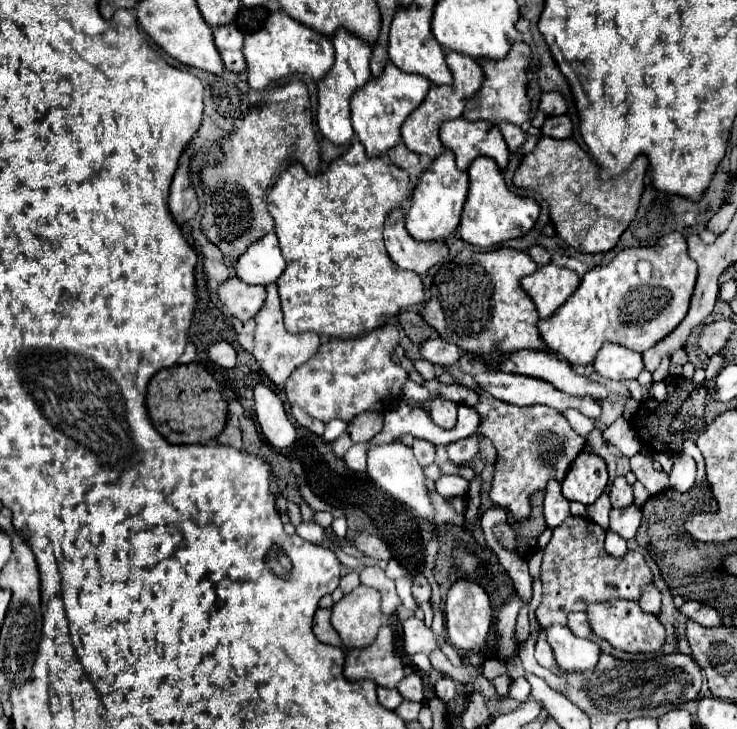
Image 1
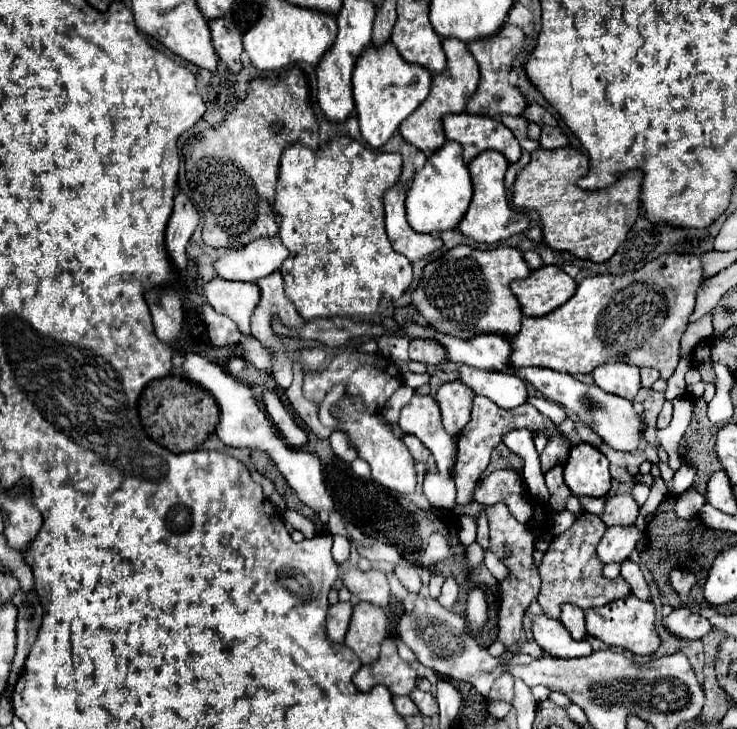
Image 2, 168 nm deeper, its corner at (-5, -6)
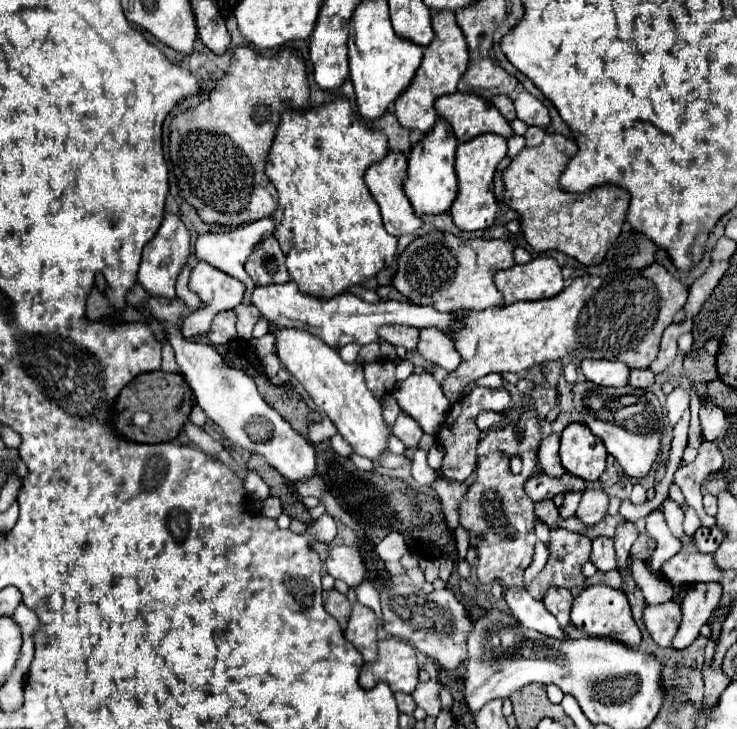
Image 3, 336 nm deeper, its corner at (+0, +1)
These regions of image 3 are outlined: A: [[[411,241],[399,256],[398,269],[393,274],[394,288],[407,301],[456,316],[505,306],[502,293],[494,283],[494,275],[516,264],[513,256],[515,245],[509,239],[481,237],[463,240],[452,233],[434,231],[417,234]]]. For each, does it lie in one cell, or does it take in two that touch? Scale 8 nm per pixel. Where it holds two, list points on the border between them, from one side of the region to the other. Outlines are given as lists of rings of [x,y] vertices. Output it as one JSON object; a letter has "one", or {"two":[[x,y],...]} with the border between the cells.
{"A":"one"}

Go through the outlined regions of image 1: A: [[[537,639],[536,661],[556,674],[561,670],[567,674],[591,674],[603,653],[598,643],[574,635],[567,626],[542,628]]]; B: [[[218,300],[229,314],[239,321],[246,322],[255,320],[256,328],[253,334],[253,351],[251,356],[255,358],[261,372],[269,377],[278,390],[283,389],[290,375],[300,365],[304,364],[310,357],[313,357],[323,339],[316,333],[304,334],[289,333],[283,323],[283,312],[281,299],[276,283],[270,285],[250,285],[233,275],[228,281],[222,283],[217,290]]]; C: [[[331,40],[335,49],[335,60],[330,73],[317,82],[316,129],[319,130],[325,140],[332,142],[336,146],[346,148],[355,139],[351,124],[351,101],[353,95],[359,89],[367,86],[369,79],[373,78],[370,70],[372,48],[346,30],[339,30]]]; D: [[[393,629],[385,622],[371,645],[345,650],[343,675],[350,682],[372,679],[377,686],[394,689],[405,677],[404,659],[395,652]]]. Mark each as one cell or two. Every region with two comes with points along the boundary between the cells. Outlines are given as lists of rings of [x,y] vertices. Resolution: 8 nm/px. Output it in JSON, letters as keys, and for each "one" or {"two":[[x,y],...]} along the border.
{"A":{"two":[[546,629],[547,643],[561,669]]},"B":{"two":[[265,286],[265,301],[255,315],[255,319]]},"C":"one","D":"one"}

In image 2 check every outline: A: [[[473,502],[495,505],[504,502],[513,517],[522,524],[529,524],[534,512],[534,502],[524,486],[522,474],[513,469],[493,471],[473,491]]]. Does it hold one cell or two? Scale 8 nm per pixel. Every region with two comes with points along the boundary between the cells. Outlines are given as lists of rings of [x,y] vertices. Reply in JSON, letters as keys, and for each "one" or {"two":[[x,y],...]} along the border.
{"A":"one"}

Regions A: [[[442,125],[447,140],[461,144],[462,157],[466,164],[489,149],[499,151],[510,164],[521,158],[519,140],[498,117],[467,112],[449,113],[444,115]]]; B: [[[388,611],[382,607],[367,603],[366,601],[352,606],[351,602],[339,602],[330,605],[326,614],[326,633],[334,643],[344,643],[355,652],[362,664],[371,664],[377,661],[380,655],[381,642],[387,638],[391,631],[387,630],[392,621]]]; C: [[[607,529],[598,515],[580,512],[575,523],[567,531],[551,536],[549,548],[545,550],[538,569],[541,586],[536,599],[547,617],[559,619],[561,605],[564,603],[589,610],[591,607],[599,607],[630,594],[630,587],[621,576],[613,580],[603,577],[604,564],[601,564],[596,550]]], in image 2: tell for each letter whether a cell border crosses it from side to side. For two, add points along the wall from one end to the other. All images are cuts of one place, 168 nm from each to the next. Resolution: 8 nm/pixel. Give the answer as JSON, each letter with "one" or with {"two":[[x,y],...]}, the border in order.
{"A":"one","B":{"two":[[354,606],[343,639],[344,642]]},"C":"one"}

